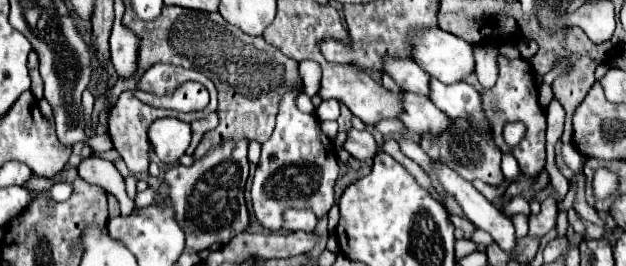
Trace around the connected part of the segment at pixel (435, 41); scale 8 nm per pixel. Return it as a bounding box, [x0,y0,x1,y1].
[406,28,474,84]

